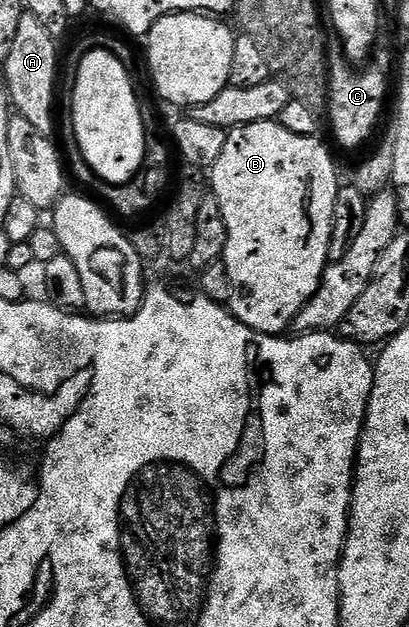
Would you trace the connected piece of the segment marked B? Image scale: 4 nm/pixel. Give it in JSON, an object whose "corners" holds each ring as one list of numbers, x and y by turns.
{"corners":[[273,119,240,125,226,132,224,150,216,165,208,171,209,190,220,205,220,213,228,229,224,256,228,277,240,299,242,295,246,302,246,307,233,308,234,316,252,330,265,335,281,336,291,330,294,318,316,293,322,283,322,274,331,262,332,221,340,171,338,175,329,149,320,140,313,135,300,137,296,133,288,133,282,123]]}

